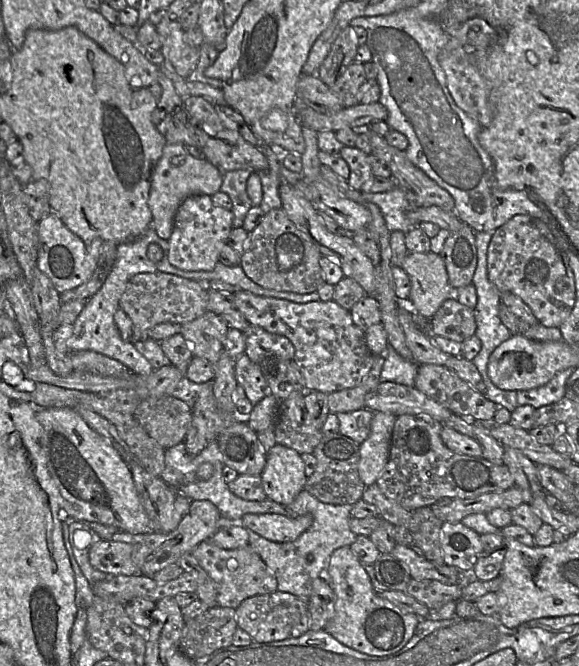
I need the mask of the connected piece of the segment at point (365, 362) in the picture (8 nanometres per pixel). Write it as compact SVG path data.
M244 290L234 292L235 307L247 319L249 324L287 337L295 348L294 361L304 378L306 391L320 391L330 394L359 385L368 375L375 355L368 349L365 334L357 327L350 311L342 308L335 301L313 301L305 304L294 303L284 299L257 296Z

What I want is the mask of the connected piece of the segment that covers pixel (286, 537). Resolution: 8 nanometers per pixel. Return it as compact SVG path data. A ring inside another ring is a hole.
M245 514L240 524L260 536L277 543L295 541L308 530L313 523L313 516L305 514L296 518L279 514Z

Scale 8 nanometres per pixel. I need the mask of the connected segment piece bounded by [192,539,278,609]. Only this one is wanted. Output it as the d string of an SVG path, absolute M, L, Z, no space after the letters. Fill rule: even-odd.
M210 539L200 543L192 554L197 563L216 583L218 606L236 609L250 597L278 591L278 582L273 571L250 545L228 550L216 546Z

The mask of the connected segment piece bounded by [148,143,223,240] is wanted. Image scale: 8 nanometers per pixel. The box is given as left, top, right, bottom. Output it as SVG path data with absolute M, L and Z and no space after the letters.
M166 143L163 148L163 153L156 165L154 171L151 187L150 187L150 196L148 199L148 205L151 209L153 216L152 225L155 228L157 235L165 240L168 240L171 236L175 214L180 206L180 204L189 196L197 194L206 194L209 196L214 195L216 192L221 190L223 182L223 173L215 167L207 159L197 159L193 157L187 150L186 146L177 143L177 144L168 144Z

